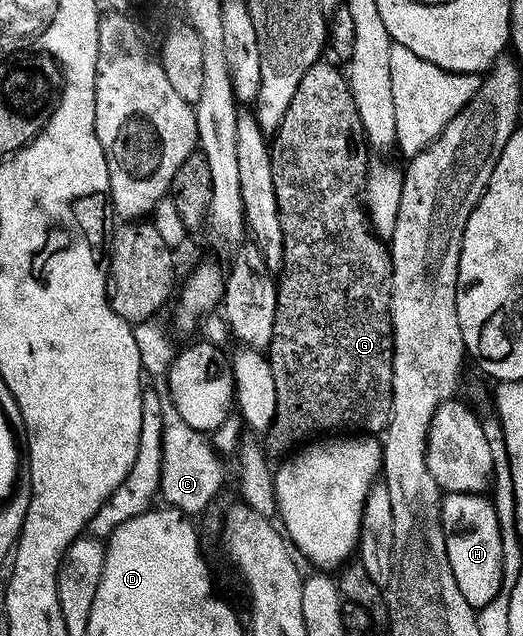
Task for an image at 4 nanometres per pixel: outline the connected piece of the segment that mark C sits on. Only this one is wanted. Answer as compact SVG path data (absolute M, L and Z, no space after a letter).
M155 319L147 320L132 328L143 372L150 379L151 386L161 401L162 467L158 492L166 506L189 517L195 517L195 514L203 512L208 507L223 483L223 465L220 461L222 458L202 432L186 424L171 400L167 375L175 356L175 348L173 349L166 331L158 323Z

